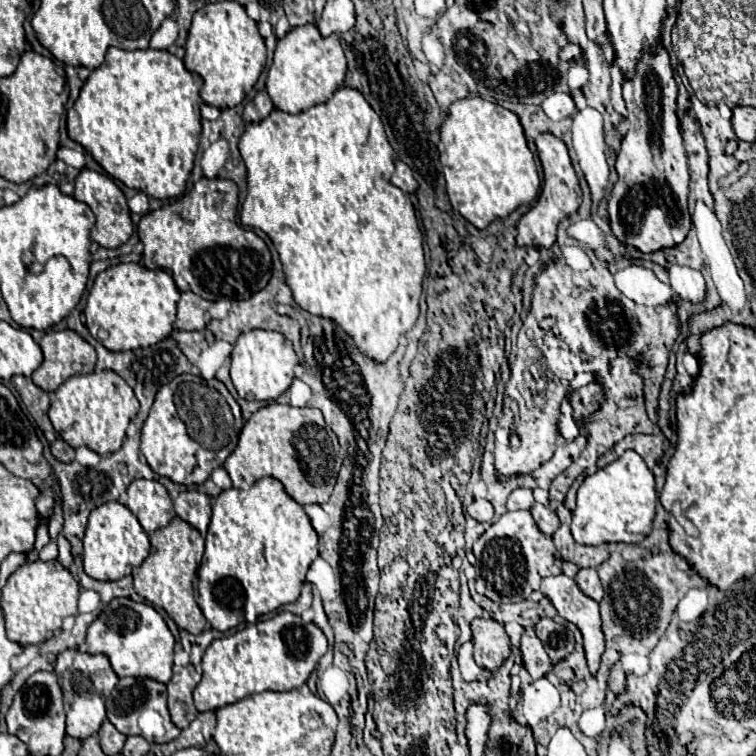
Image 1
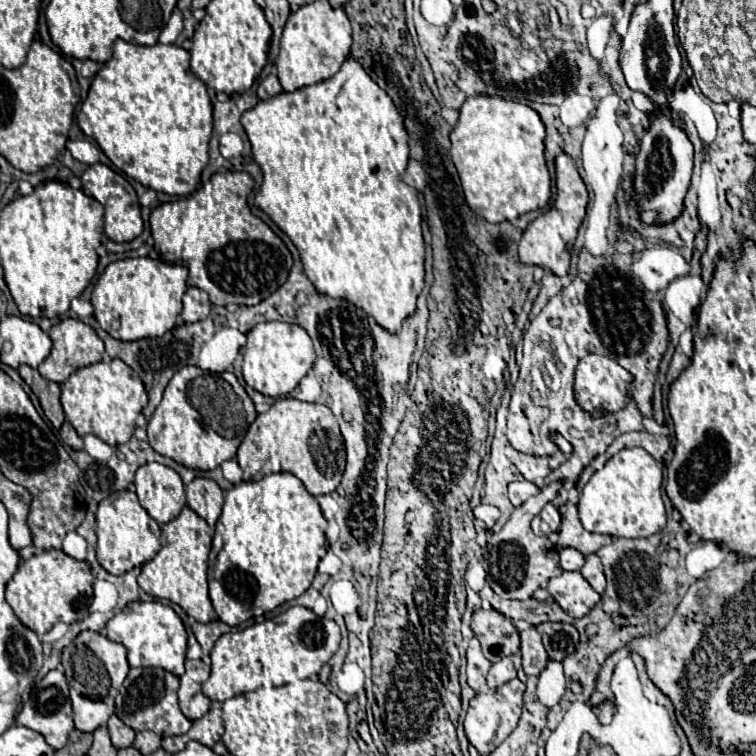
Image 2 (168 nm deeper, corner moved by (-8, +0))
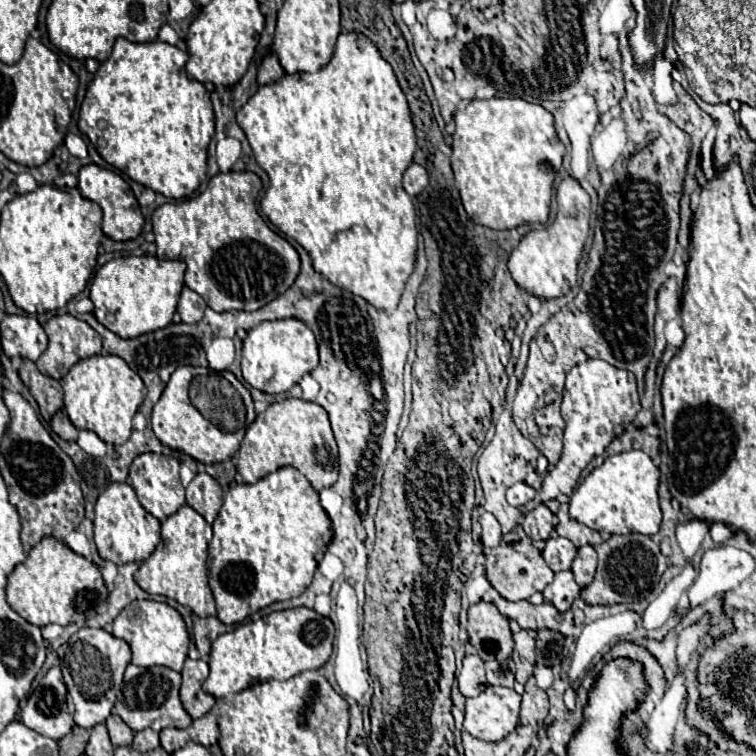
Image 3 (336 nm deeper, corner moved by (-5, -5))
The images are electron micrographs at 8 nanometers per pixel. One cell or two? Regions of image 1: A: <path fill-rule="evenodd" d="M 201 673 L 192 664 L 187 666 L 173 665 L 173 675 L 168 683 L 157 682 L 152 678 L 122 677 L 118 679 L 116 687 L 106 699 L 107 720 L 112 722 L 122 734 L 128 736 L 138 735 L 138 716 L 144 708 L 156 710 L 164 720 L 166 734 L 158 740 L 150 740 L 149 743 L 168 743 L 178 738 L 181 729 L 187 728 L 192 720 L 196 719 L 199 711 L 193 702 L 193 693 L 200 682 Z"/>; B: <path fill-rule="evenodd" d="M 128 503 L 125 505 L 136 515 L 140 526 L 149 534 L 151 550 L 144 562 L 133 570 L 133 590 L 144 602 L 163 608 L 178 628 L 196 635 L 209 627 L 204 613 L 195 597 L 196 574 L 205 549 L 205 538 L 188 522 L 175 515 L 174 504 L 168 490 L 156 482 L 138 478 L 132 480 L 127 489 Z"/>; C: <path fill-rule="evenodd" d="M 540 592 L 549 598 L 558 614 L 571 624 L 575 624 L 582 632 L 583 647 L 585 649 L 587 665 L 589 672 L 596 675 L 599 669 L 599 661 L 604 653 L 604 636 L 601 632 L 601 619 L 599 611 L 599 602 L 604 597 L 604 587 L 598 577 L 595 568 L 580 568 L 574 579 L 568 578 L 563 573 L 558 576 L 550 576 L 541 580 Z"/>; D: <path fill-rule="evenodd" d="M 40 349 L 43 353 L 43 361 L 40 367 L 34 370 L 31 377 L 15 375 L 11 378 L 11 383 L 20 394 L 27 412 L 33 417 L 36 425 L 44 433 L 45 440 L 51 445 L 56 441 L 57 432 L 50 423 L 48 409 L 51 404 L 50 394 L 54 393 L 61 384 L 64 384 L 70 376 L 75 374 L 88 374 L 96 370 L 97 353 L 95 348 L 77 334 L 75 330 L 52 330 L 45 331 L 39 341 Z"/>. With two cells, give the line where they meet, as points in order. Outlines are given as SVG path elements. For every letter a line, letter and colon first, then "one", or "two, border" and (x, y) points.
A: two, border (166, 683), (167, 710), (170, 718), (181, 728)
B: two, border (175, 516), (162, 527), (149, 535)
C: two, border (573, 579), (588, 596), (598, 603)
D: two, border (31, 376), (31, 379), (49, 394)

